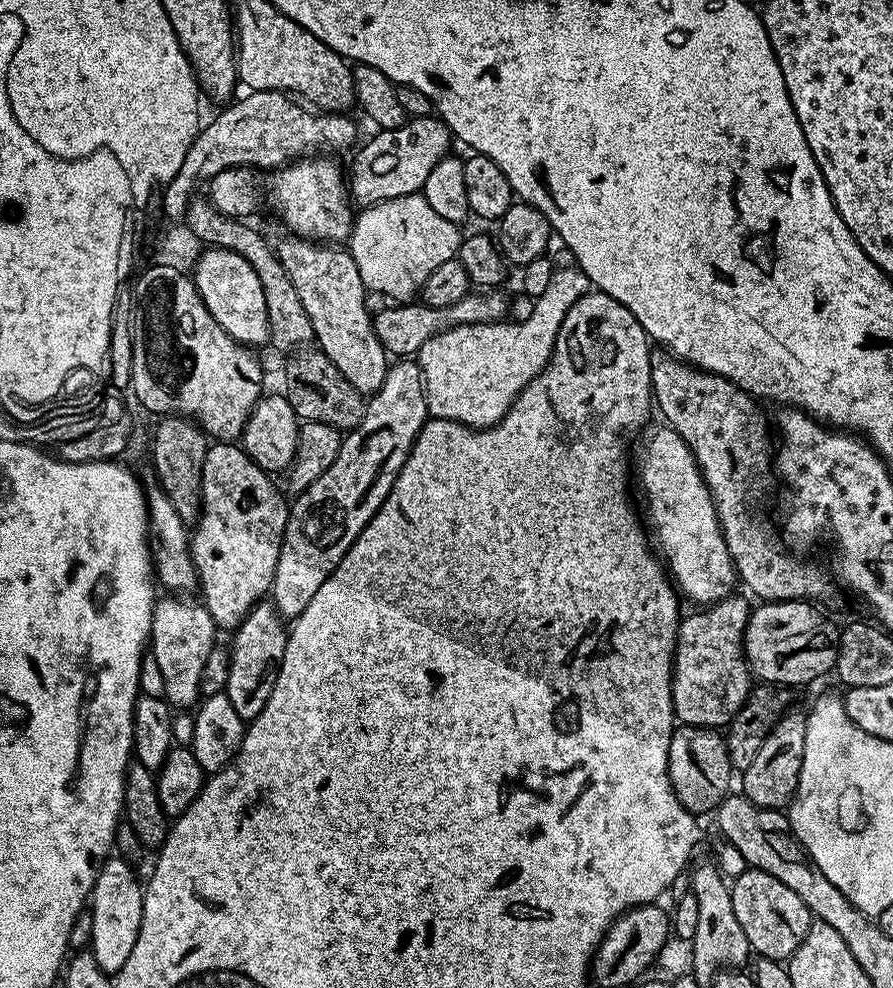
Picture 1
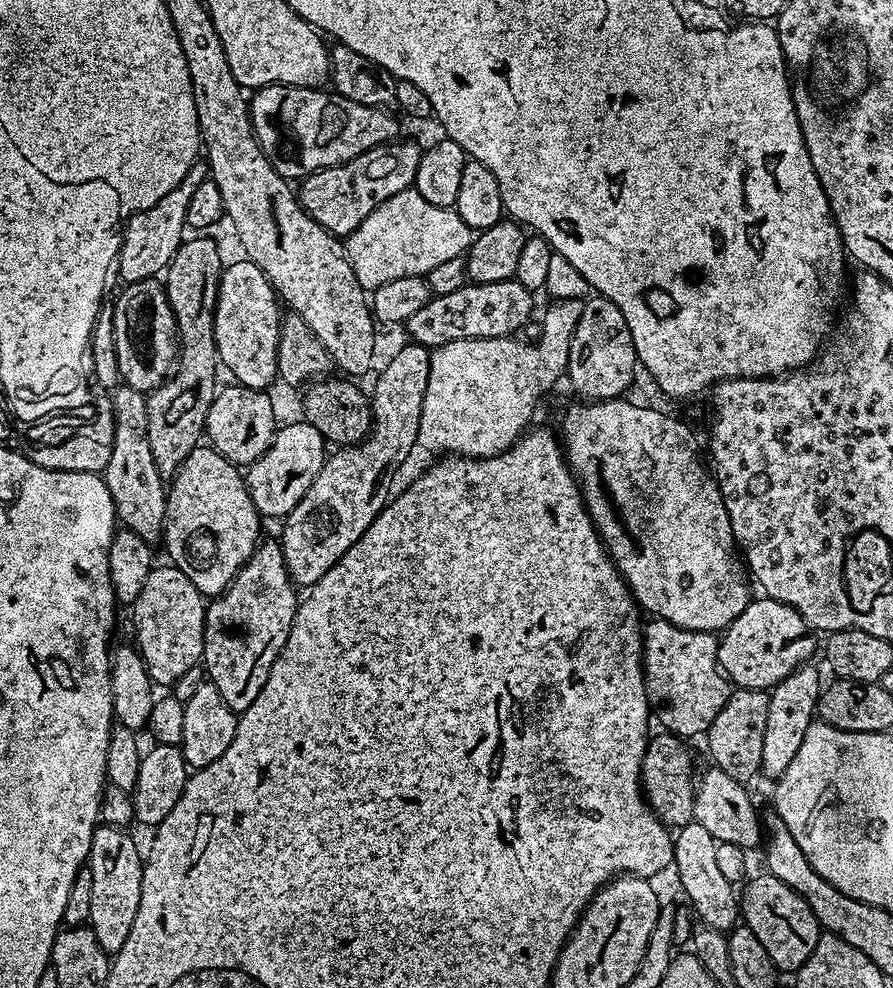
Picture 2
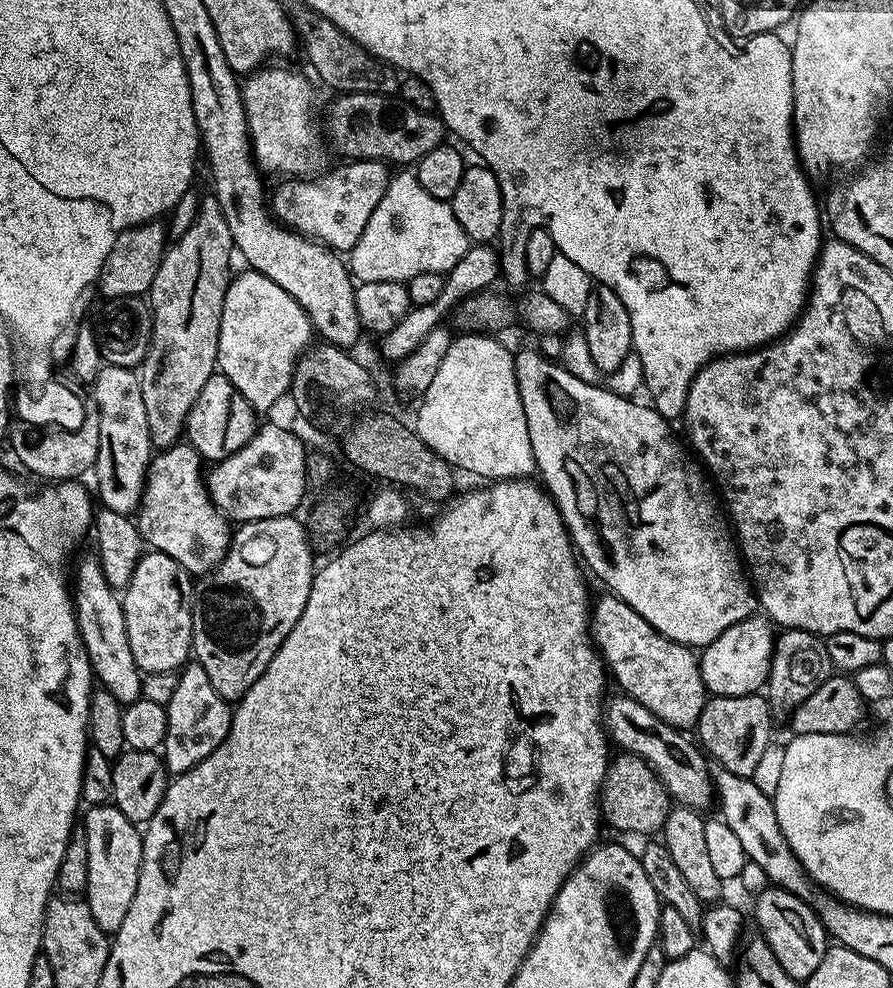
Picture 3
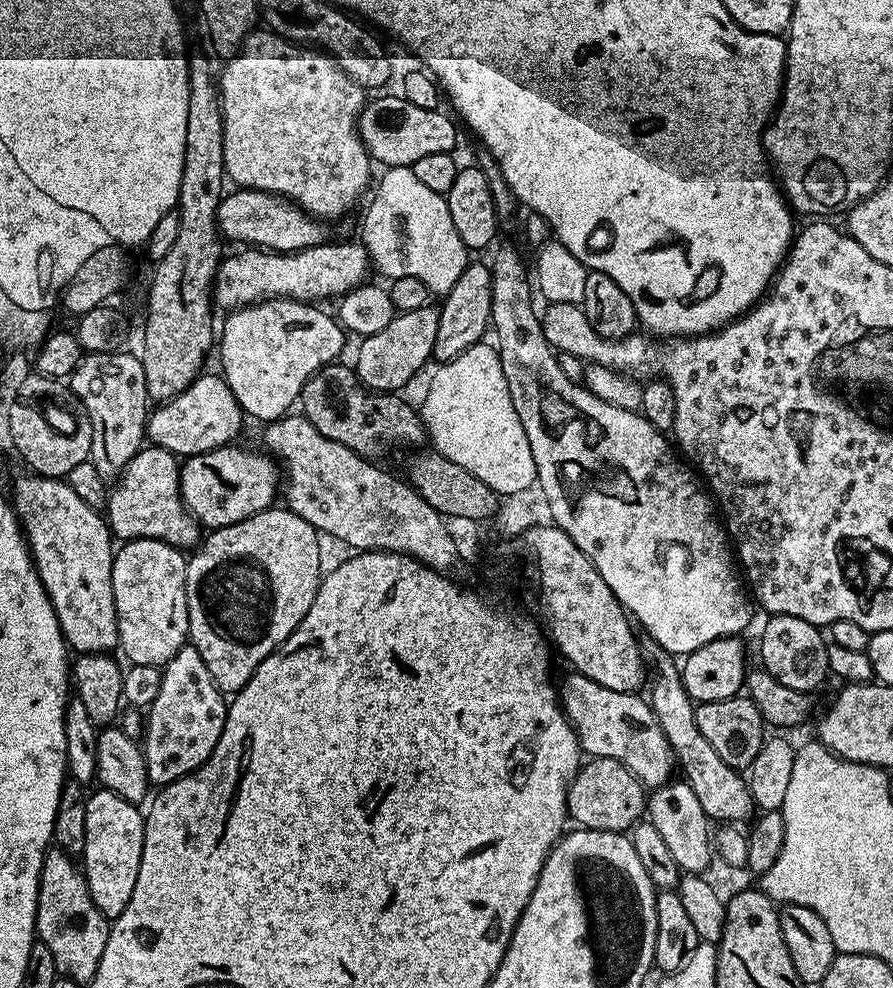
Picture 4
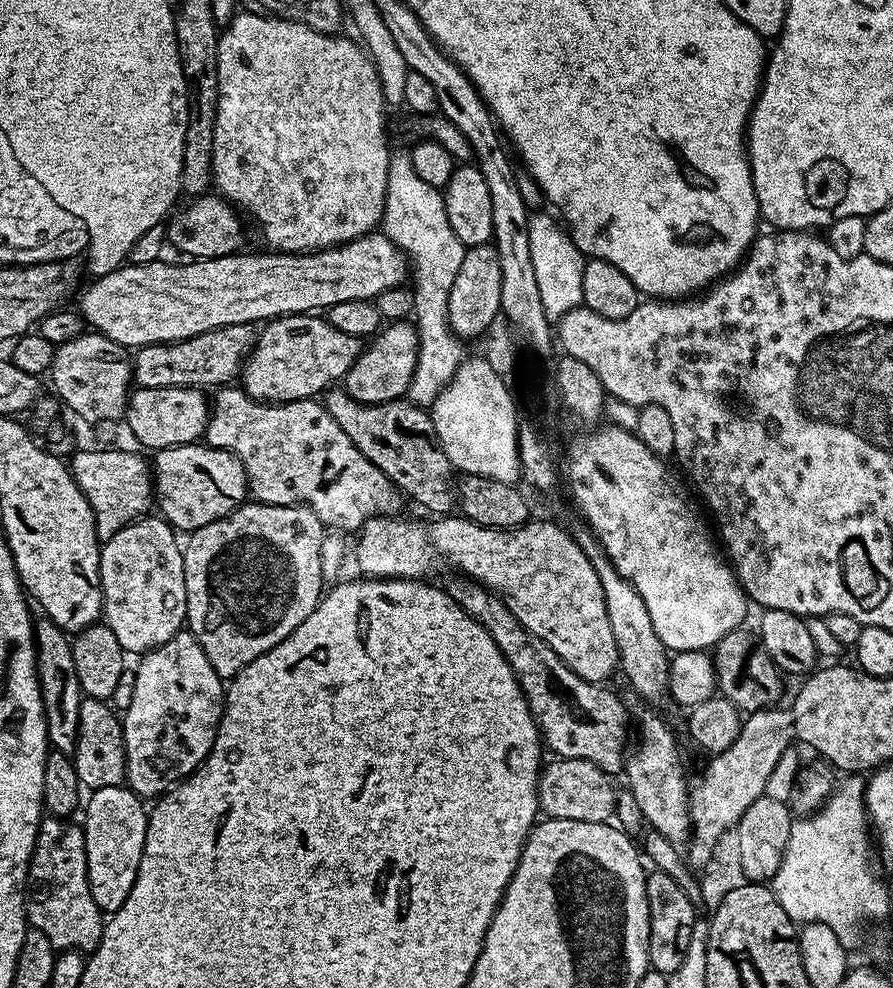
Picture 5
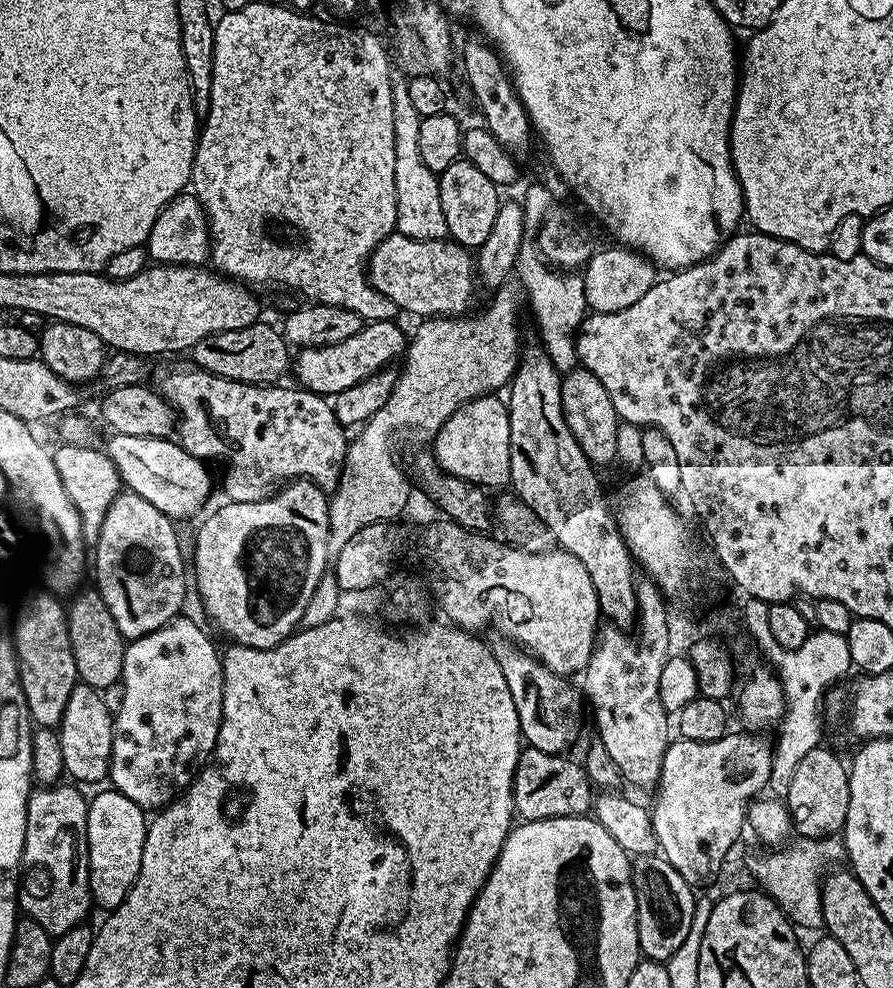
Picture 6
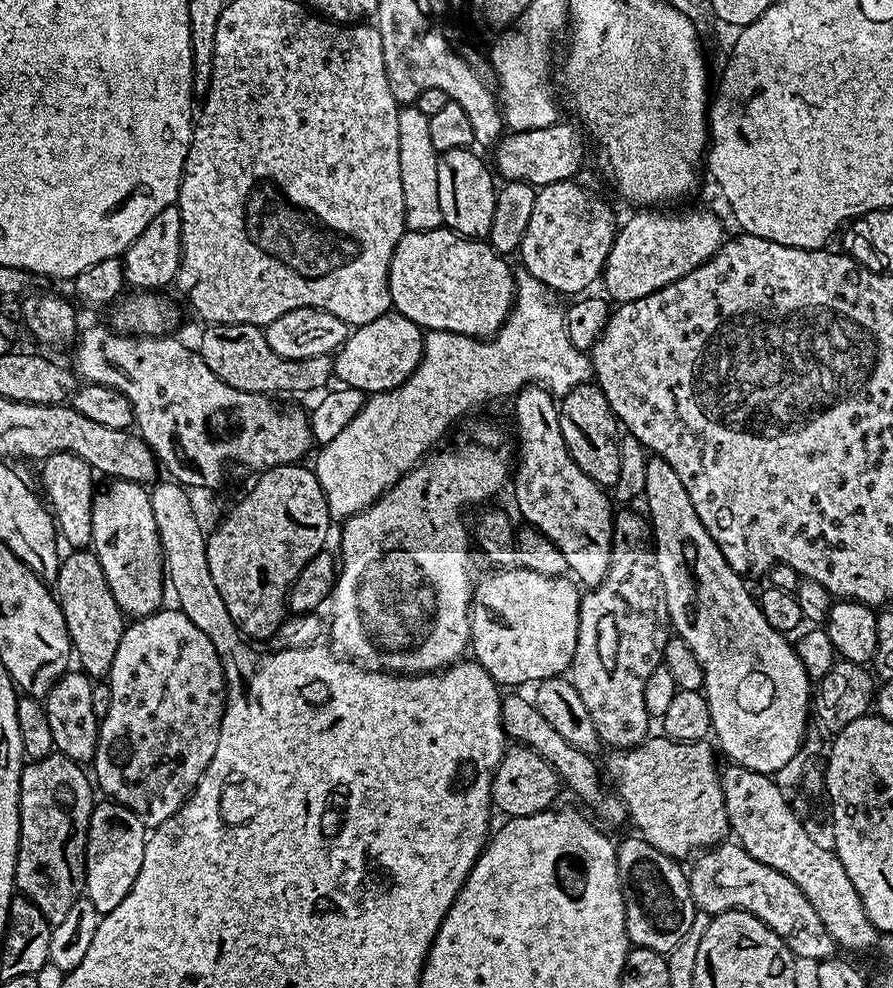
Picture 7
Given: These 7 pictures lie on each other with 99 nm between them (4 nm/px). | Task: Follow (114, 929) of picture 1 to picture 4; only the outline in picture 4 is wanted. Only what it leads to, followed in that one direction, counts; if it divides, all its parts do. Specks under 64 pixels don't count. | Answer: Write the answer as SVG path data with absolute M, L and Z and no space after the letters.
M96 790L85 802L85 848L82 855L82 871L88 880L88 889L94 898L94 906L102 914L115 918L126 910L130 894L134 894L134 882L138 882L138 866L142 862L145 813L126 798L107 790Z

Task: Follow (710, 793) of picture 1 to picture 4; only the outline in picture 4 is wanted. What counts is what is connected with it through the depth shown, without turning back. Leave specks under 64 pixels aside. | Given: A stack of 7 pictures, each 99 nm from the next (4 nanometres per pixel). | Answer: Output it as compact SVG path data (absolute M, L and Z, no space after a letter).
M601 756L589 759L568 786L568 814L577 825L603 832L627 833L646 812L646 789L622 762Z

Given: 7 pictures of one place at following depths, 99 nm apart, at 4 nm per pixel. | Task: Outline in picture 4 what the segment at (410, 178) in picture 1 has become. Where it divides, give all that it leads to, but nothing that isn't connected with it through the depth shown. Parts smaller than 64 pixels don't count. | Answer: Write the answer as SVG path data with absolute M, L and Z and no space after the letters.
M237 187L232 191L229 191L221 199L216 215L216 227L220 229L221 237L225 241L237 240L240 243L237 245L255 246L269 252L301 252L304 248L313 248L319 244L329 243L328 228L324 225L327 223L323 219L313 216L305 208L301 208L295 200L288 200L284 196L276 196L272 192L263 192L253 188Z

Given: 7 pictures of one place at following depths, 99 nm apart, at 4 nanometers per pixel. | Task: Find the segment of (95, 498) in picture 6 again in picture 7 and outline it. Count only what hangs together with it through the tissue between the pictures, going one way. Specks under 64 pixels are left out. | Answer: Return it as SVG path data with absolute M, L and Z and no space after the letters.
M69 452L50 454L42 461L41 468L44 468L40 472L40 480L44 483L43 495L56 521L59 539L65 545L68 543L69 549L87 549L92 543L92 500L98 491L97 485L92 485L94 469Z

